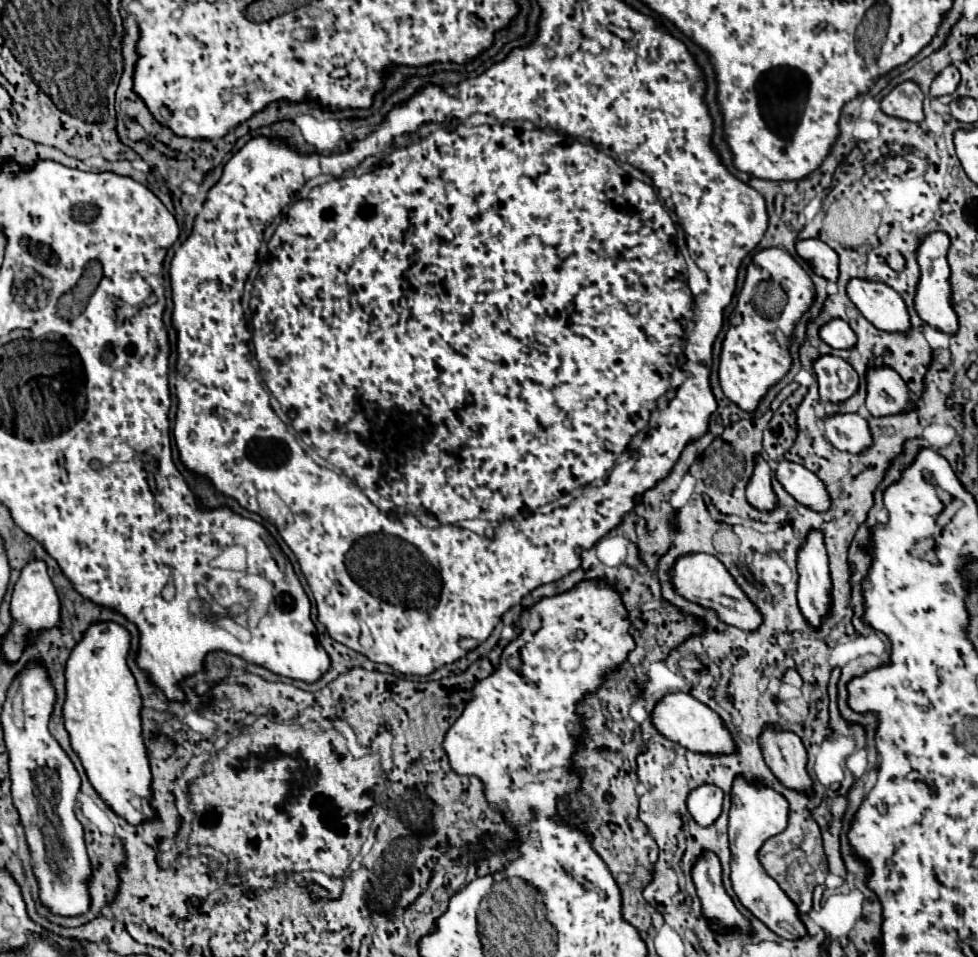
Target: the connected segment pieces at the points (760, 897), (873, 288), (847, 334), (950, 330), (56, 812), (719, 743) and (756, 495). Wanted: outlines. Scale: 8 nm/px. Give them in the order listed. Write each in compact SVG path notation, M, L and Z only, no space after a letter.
M743 777L735 779L731 791L731 811L729 811L729 845L731 845L731 881L735 895L739 901L757 917L761 919L773 933L783 939L801 939L807 935L807 929L799 917L797 905L785 895L785 891L771 879L759 859L757 851L769 837L785 831L787 827L787 813L789 803L783 795L773 791L771 787L757 787Z
M851 279L847 285L847 295L863 313L863 317L877 329L887 333L907 333L911 329L905 301L885 283Z
M833 319L831 323L827 323L825 327L821 327L821 339L831 345L831 347L837 347L837 349L851 349L855 347L857 339L855 339L855 333L851 331L851 327L841 321L841 319Z
M931 233L923 239L921 247L917 249L917 261L921 267L921 279L917 285L917 295L915 295L915 309L919 313L919 317L929 323L931 327L947 333L947 335L955 335L957 327L959 327L959 319L955 315L953 303L951 303L951 269L947 263L947 251L949 251L951 239L947 233Z
M29 663L9 687L1 723L9 751L13 805L25 827L33 873L39 883L39 901L53 915L77 917L85 915L91 907L91 861L83 839L83 825L75 817L75 801L81 785L79 773L47 729L53 705L55 689L47 671L39 663Z
M671 693L663 701L657 703L653 711L653 723L659 729L661 735L665 735L671 741L677 741L679 745L701 753L701 755L731 755L737 751L731 731L727 731L727 725L723 719L705 703L697 701L695 697L687 693Z
M757 455L755 473L747 485L747 501L759 511L773 511L779 505L771 487L771 463L763 455Z

